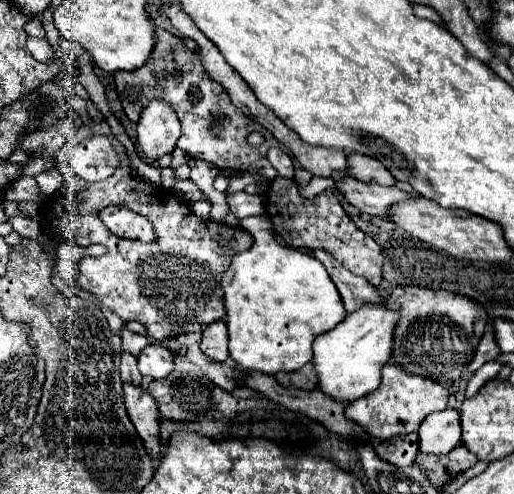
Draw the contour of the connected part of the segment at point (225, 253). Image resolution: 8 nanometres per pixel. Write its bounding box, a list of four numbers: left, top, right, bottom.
[42,121,254,341]

